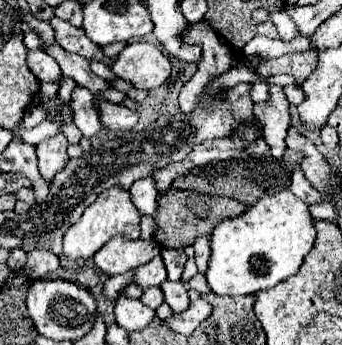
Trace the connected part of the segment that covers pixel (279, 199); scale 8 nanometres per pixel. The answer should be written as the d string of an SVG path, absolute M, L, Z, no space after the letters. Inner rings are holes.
M290 190L264 196L242 216L224 220L214 228L210 236L212 256L206 270L208 286L214 294L222 296L268 290L298 272L314 246L314 238L314 218L310 216L306 202L300 202L300 198L296 198Z

